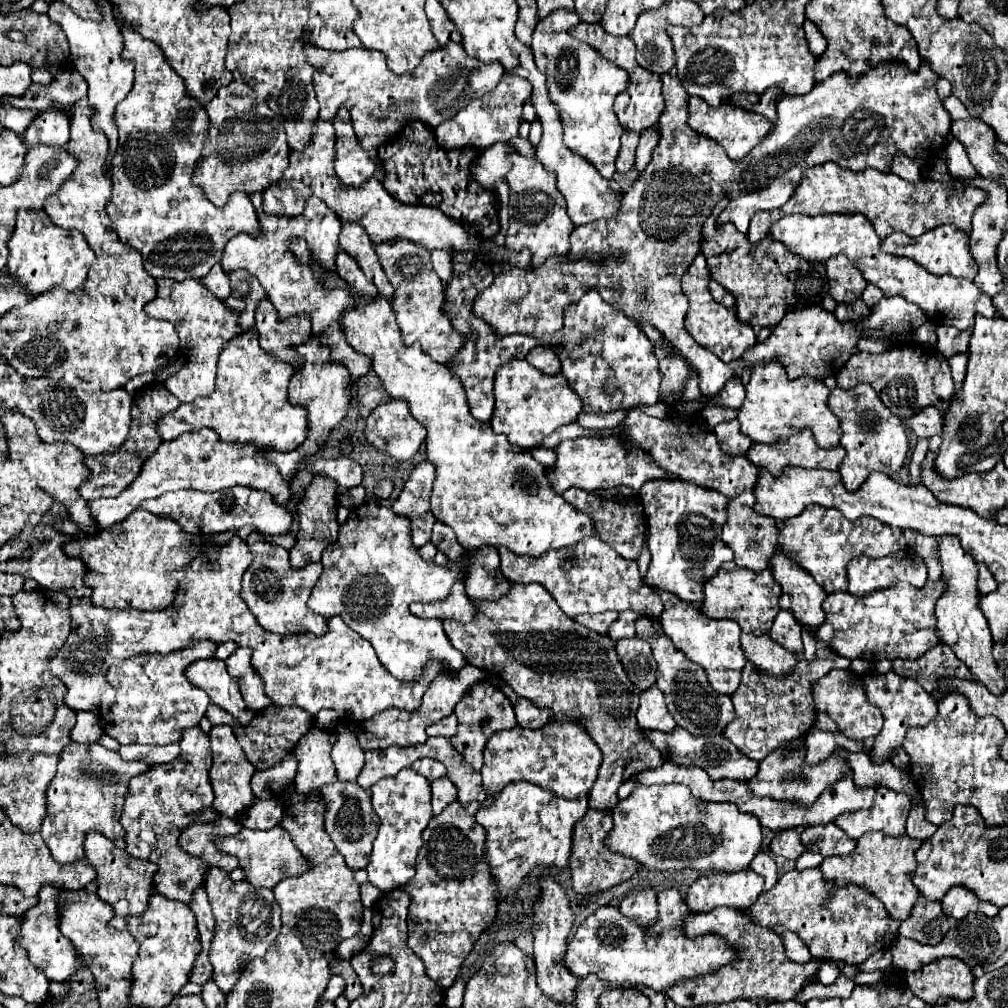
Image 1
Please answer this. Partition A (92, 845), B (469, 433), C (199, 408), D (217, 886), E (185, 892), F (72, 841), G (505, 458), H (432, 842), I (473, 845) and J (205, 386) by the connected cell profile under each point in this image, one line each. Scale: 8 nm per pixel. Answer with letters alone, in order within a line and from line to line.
A
B G
C
D
E
F
H I
J

